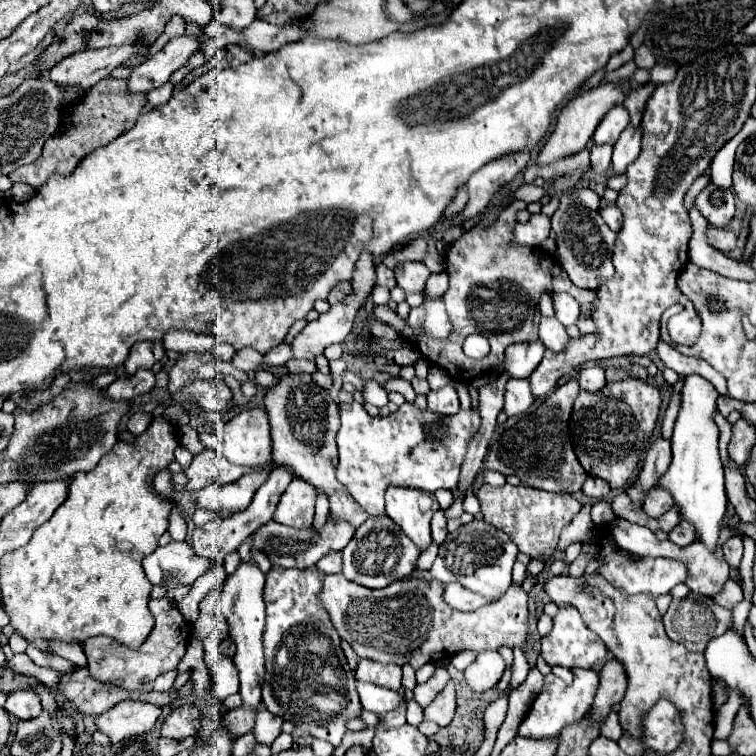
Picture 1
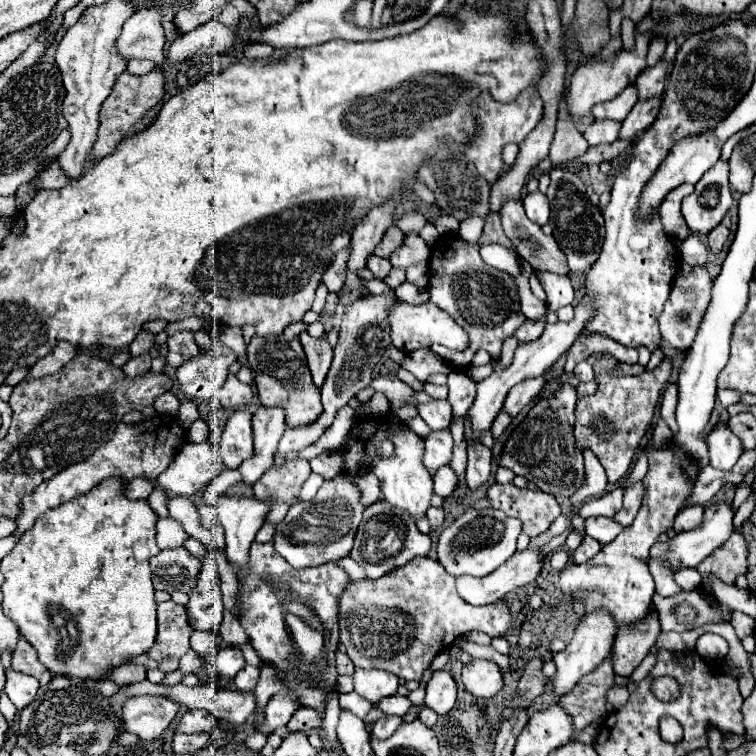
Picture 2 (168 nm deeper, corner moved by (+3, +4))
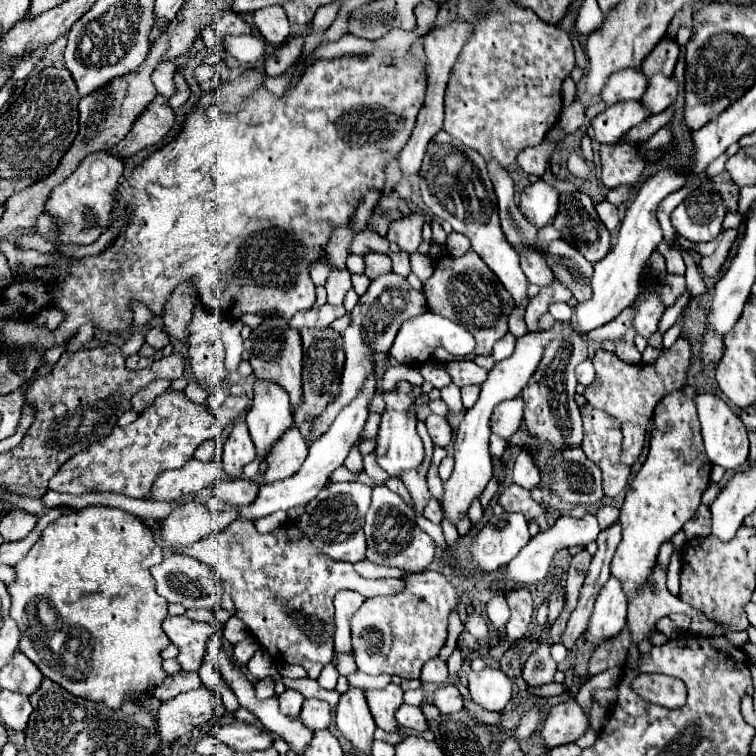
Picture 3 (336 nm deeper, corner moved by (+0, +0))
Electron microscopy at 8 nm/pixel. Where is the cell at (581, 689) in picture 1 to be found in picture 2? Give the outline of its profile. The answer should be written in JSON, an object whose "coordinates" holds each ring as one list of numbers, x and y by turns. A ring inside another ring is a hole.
{"coordinates":[[596,612,596,616,582,618,568,648,564,652,554,654,554,658,552,658,556,664,556,674,548,680,548,684,552,688,554,700,570,694,584,676,592,674,604,662,604,658,608,658,608,652,612,650,614,634,616,634,616,624,612,624,612,620,608,620,608,616,604,616,604,612]]}

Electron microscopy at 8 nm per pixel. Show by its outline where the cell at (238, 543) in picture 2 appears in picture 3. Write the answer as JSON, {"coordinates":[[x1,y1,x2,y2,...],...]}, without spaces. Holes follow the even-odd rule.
{"coordinates":[[375,370,373,374,369,374,363,382,363,388,359,390,359,394,355,396,355,400,351,400,351,404,347,404,339,414,337,418,333,420,333,424,329,426,329,430,311,444,309,448,309,456,305,460,305,464,301,466,301,470,295,474,295,476,289,476,285,480,275,480,275,482,269,482,269,484,263,484,261,490,259,490,259,496,253,504,249,506,241,506,239,510,239,518,243,520,257,520,259,516,267,516,267,514,273,514,277,510,289,510,293,506,299,506,299,504,307,504,309,500,313,500,321,490,323,486,327,484,331,472,339,466,343,466,351,446,357,442,363,426,365,426,365,420,369,416,369,404,373,400,377,392,377,376,375,376]]}

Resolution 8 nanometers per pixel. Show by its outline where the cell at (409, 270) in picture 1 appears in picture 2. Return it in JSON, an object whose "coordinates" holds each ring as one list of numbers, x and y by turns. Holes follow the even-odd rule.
{"coordinates":[[408,234,408,244,404,248,392,252,390,262,394,268,408,268,420,262,426,262,430,258,430,248,424,244,424,240,418,234]]}

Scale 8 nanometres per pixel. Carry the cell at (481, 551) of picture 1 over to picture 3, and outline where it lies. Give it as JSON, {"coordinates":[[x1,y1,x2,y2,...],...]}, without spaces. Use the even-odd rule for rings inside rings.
{"coordinates":[[523,514,491,516,475,536,469,554,487,572,509,564,531,538,527,524]]}

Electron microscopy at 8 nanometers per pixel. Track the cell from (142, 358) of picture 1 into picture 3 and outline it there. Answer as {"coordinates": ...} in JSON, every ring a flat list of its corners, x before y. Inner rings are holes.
{"coordinates":[[153,326,153,328,147,332,145,342,147,342,149,346,153,346,153,348,165,348,165,346,169,344,169,334,167,334,163,328]]}

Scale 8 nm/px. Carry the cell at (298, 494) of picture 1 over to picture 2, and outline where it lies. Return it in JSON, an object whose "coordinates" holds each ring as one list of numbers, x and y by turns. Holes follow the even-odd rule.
{"coordinates":[[290,460,288,464,284,464,284,468,270,468,264,474,264,480,254,486,254,496,258,500,270,500,272,504,296,504,302,484,308,480,308,476,310,464,306,460]]}

